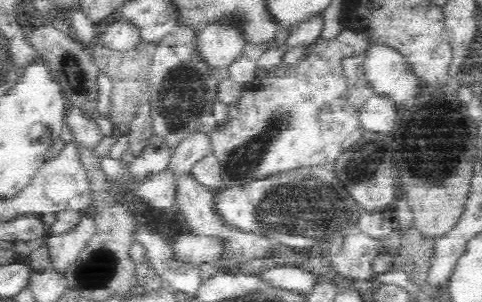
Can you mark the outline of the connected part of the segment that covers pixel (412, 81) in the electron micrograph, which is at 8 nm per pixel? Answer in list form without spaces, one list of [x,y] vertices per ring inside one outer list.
[[[370,45],[365,53],[364,69],[374,92],[391,99],[399,110],[415,98],[422,87],[409,62],[388,45]]]

